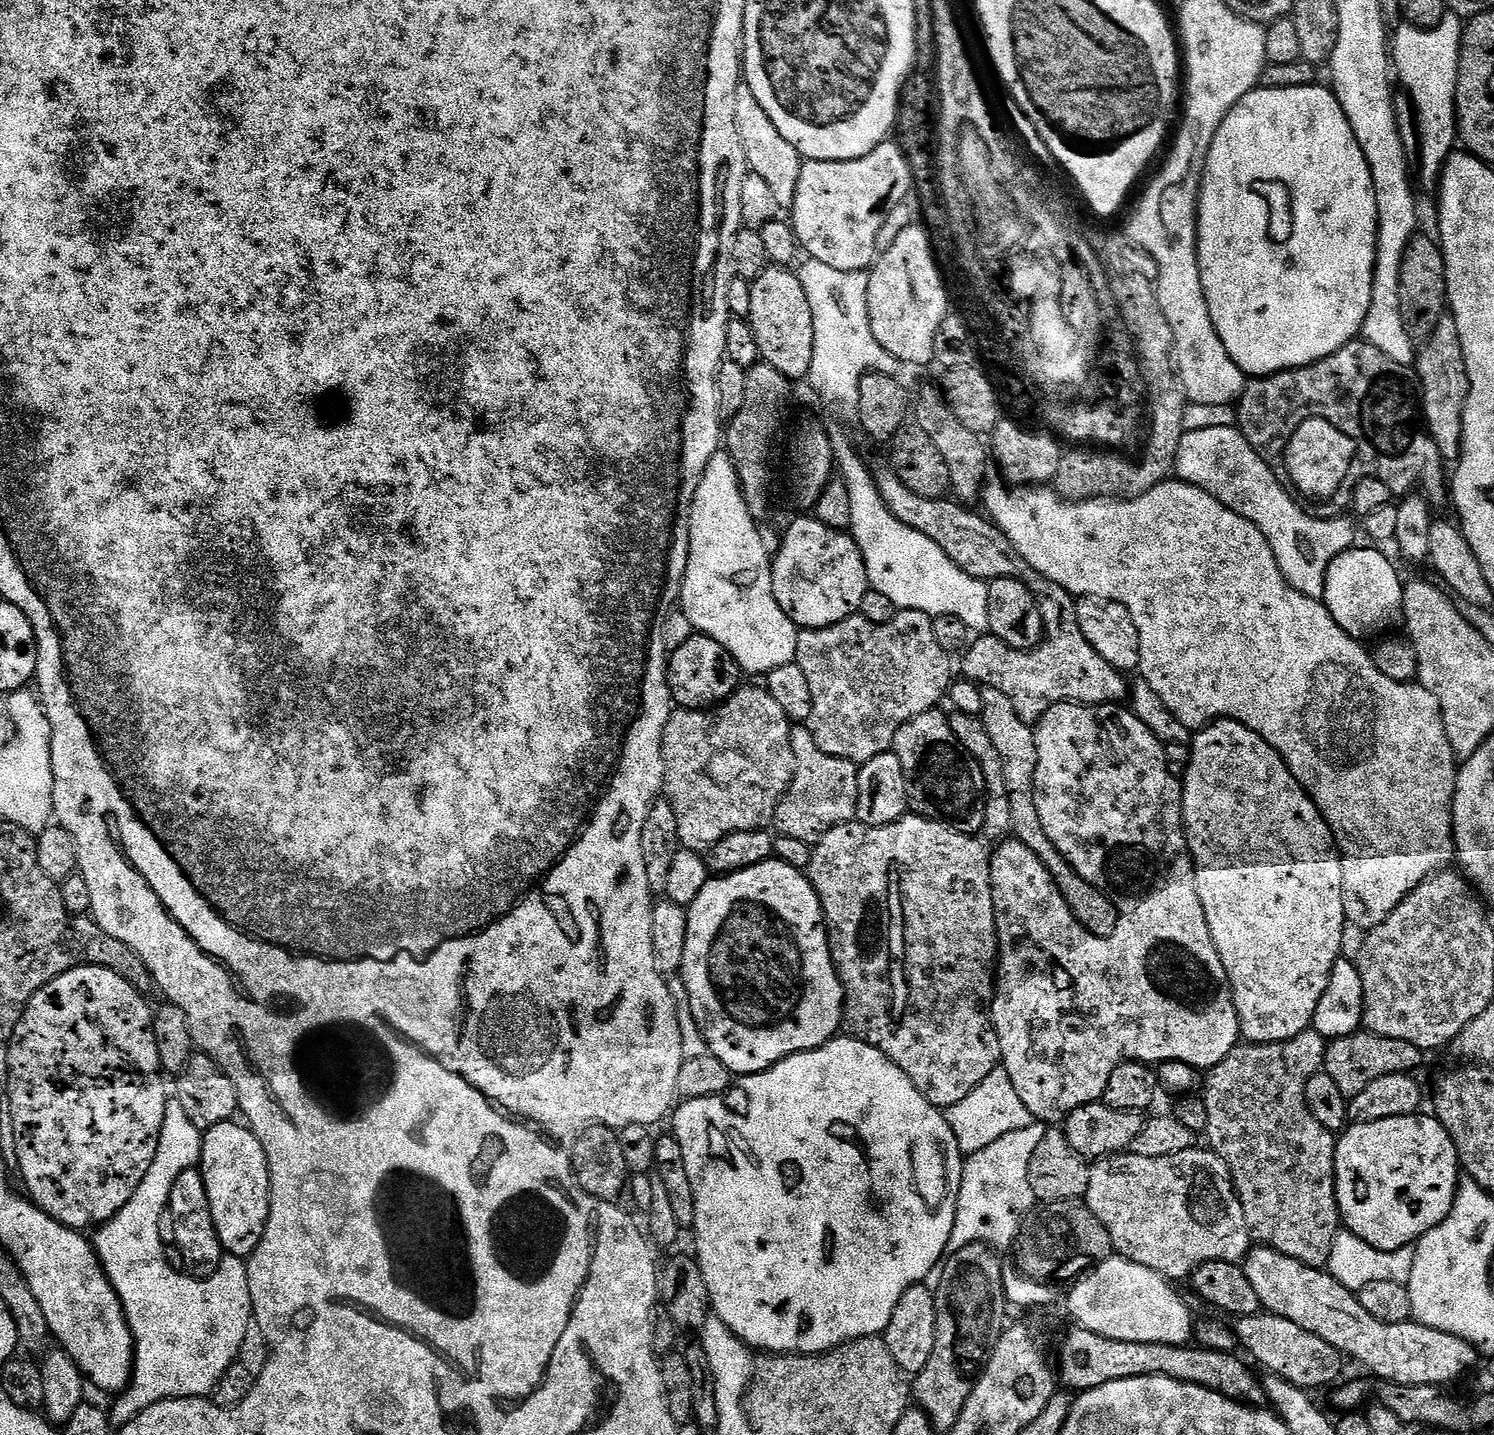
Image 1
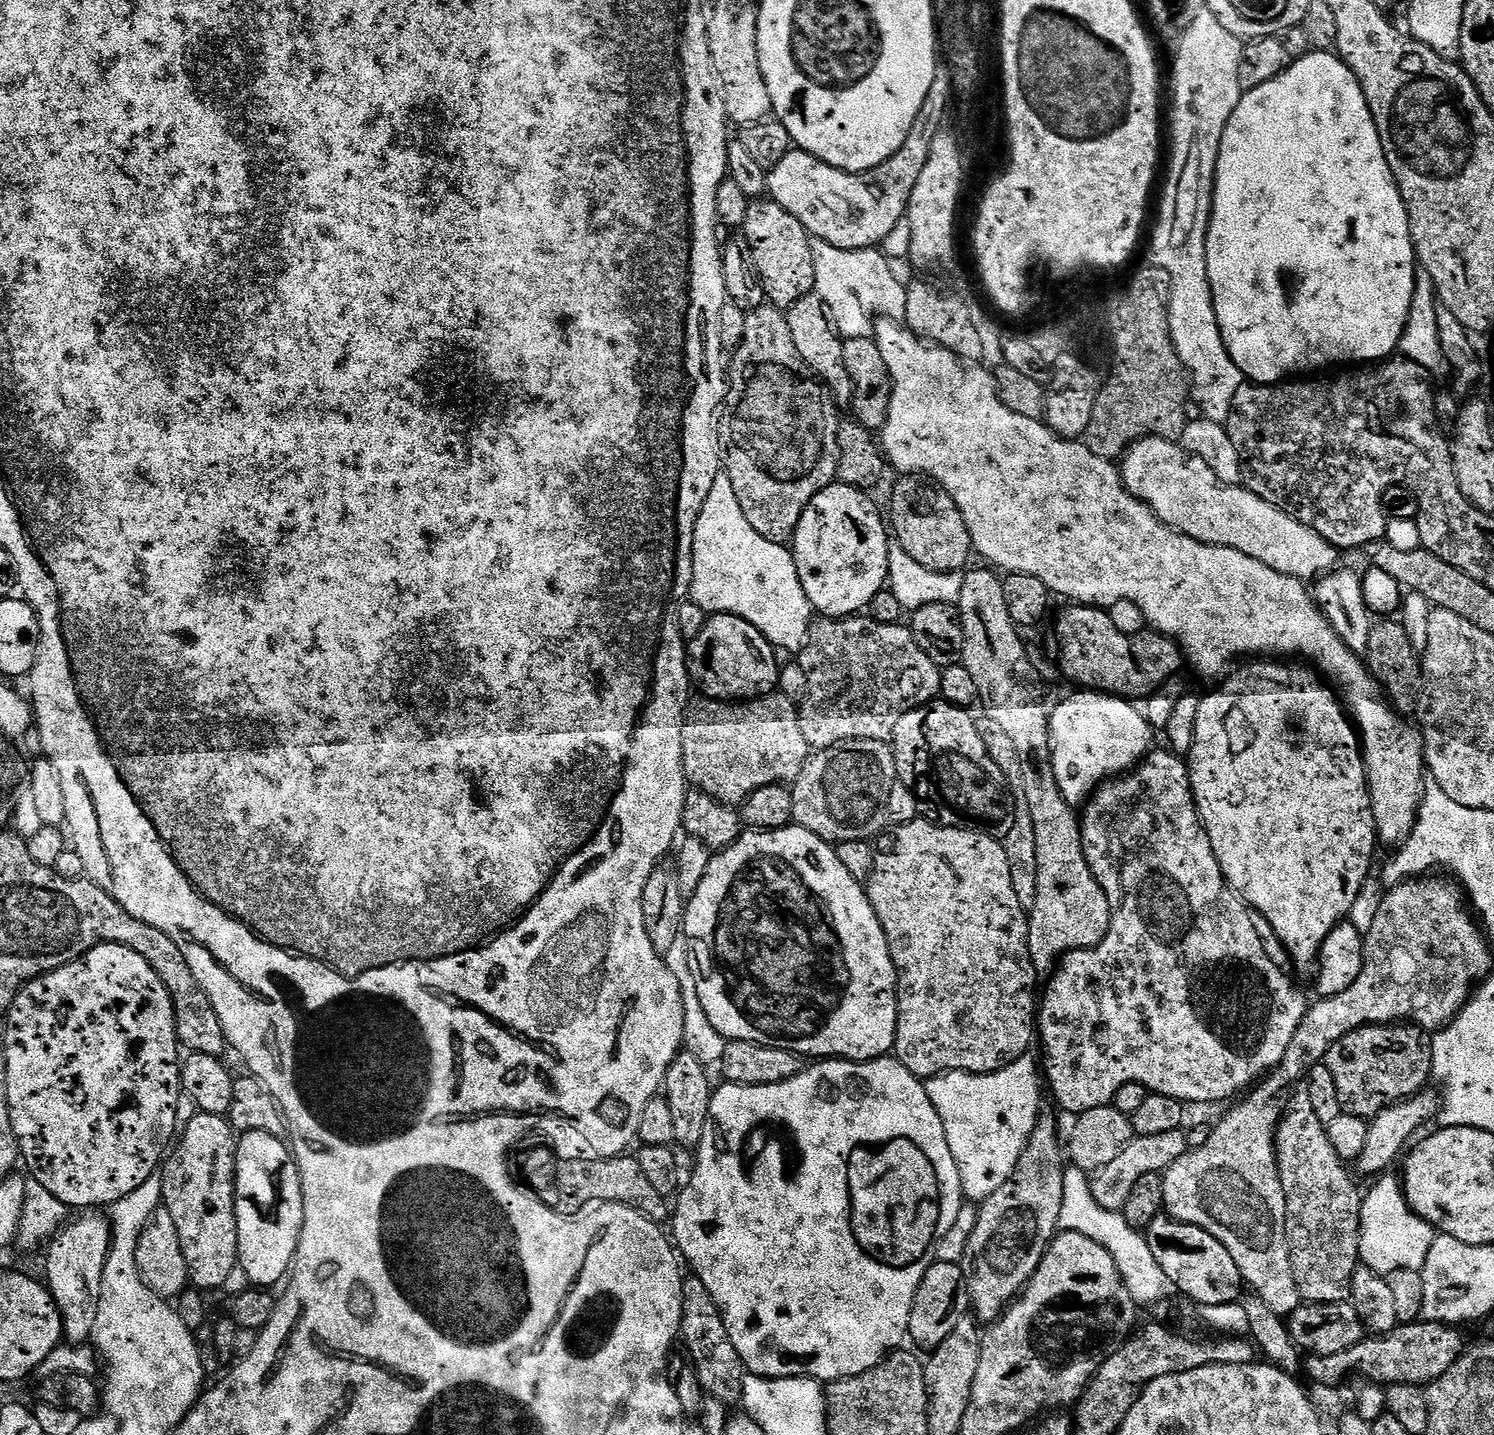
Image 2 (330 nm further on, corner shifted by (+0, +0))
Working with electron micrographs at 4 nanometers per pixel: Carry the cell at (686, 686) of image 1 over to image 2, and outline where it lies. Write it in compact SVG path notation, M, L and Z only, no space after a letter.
M712 614L687 645L688 678L695 691L697 688L712 700L756 702L771 697L768 695L779 689L781 665L776 664L775 654L772 643L754 626L750 626L750 622L737 616Z

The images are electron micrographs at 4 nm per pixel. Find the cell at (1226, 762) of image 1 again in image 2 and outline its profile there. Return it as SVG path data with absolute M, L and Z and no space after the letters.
M1272 658L1261 660L1264 660L1261 664L1252 664L1249 668L1242 669L1240 676L1234 677L1225 686L1224 692L1212 692L1208 697L1204 696L1201 699L1193 746L1186 763L1188 773L1192 776L1192 793L1196 799L1196 809L1200 812L1200 820L1210 838L1210 846L1218 858L1220 868L1224 871L1228 887L1233 888L1245 904L1255 909L1262 920L1264 915L1265 922L1276 931L1277 938L1284 943L1289 958L1298 967L1308 968L1319 961L1320 947L1326 942L1330 930L1349 919L1354 898L1358 898L1358 890L1362 890L1362 882L1370 878L1371 872L1368 871L1372 868L1372 855L1375 854L1376 848L1378 849L1376 819L1358 729L1350 719L1341 697L1335 691L1332 693L1330 689L1323 688L1320 685L1321 677L1311 667L1308 669L1299 668L1296 664L1275 664L1272 661L1275 659Z

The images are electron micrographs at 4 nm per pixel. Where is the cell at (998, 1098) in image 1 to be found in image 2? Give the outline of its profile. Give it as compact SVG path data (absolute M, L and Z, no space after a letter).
M1031 1055L1023 1056L1002 1070L985 1072L983 1076L976 1076L973 1072L946 1072L943 1076L933 1076L927 1081L928 1097L934 1110L938 1110L938 1118L942 1118L942 1126L946 1130L946 1142L950 1142L950 1154L954 1154L954 1162L962 1178L965 1201L988 1200L990 1194L998 1191L1012 1177L1018 1166L1018 1158L1030 1134L1036 1129L1036 1118L1042 1111L1040 1105L1042 1080L1038 1075L1037 1061L1035 1064L1032 1059Z

